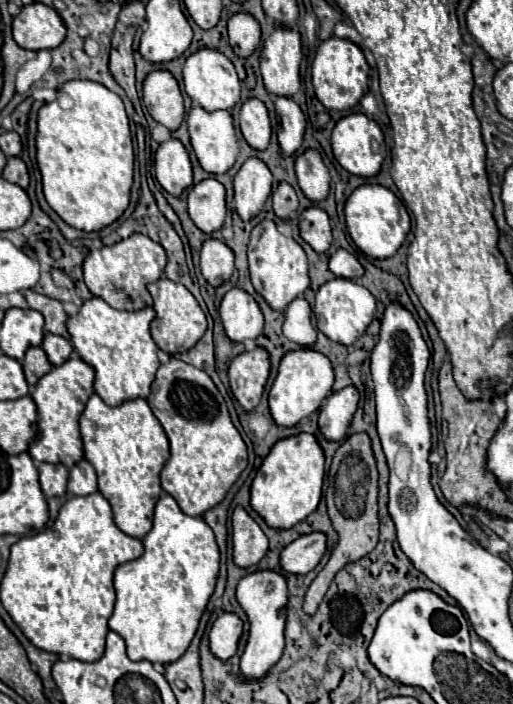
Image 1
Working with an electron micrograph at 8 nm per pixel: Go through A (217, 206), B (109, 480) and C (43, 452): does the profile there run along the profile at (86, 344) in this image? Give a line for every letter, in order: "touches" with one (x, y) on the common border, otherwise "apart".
A: apart
B: touches (120, 403)
C: touches (91, 367)

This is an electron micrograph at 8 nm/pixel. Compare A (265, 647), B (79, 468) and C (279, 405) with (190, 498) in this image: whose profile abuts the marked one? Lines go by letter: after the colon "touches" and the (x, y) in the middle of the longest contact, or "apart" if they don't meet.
A: apart
B: apart
C: apart

